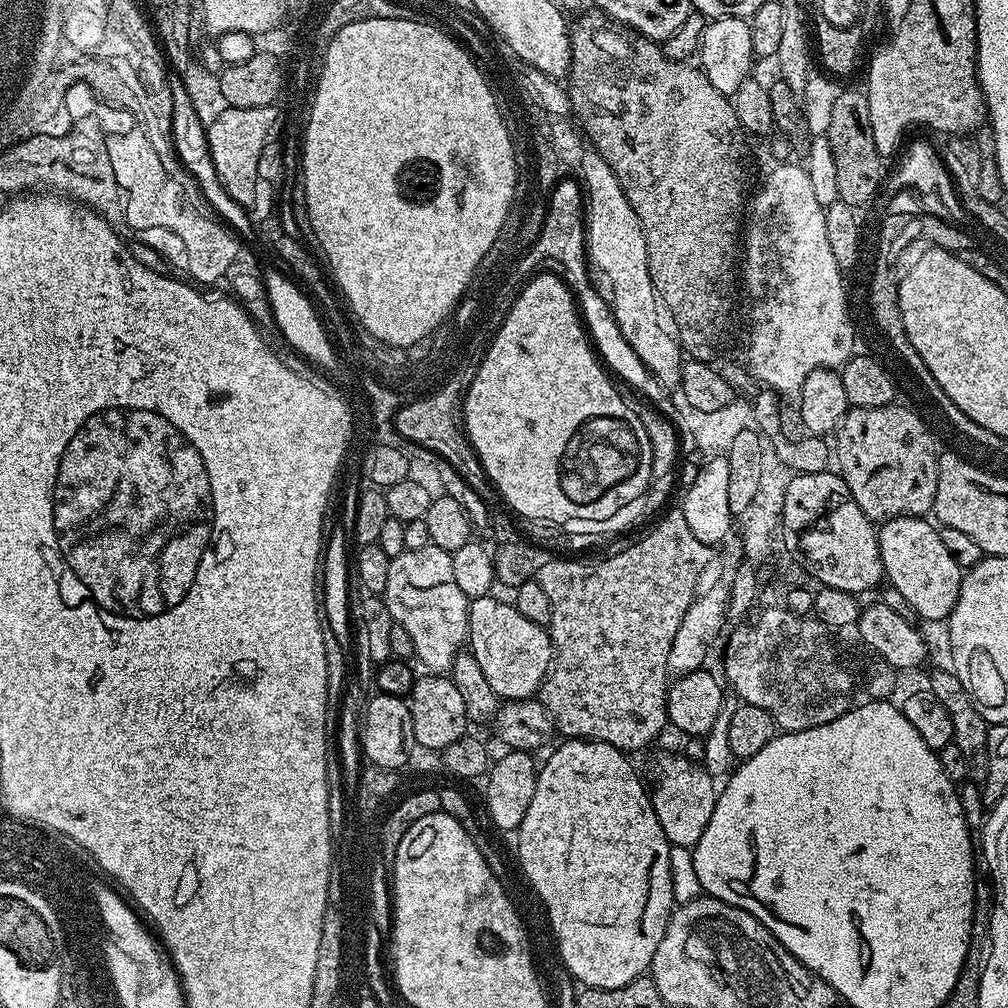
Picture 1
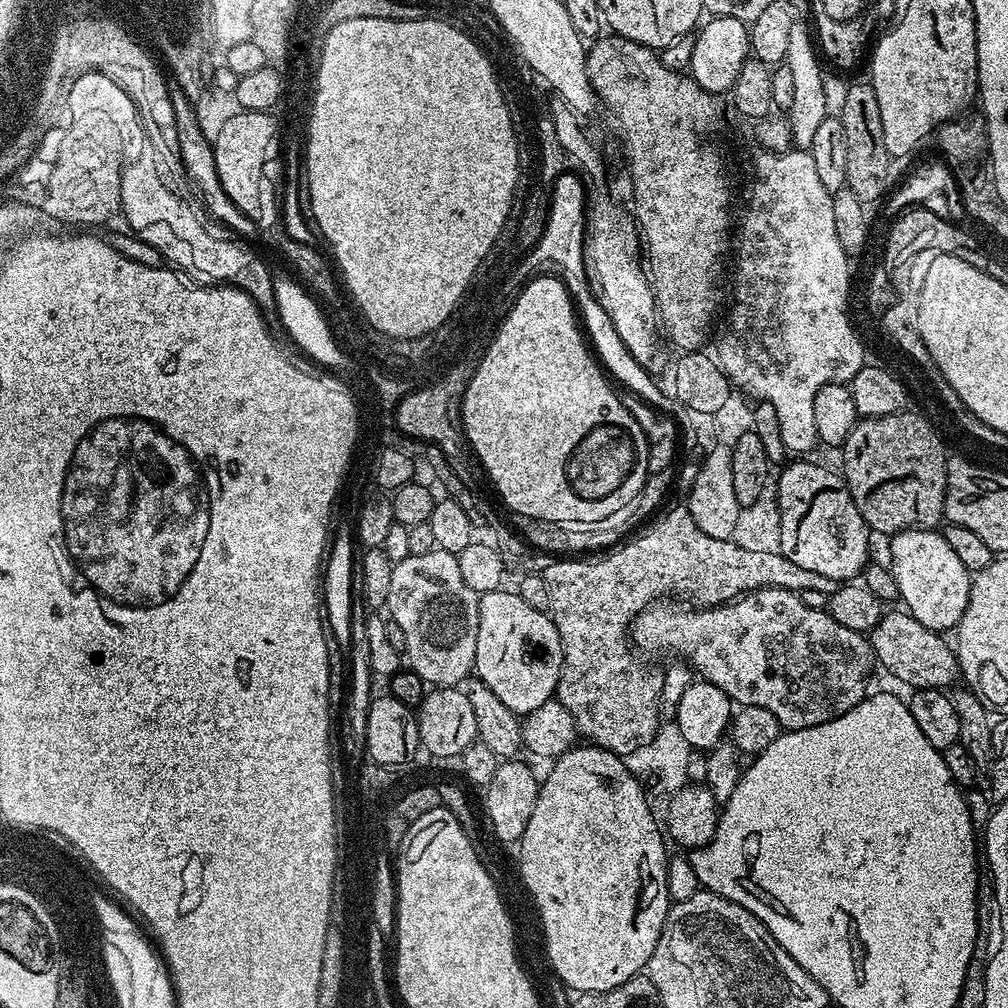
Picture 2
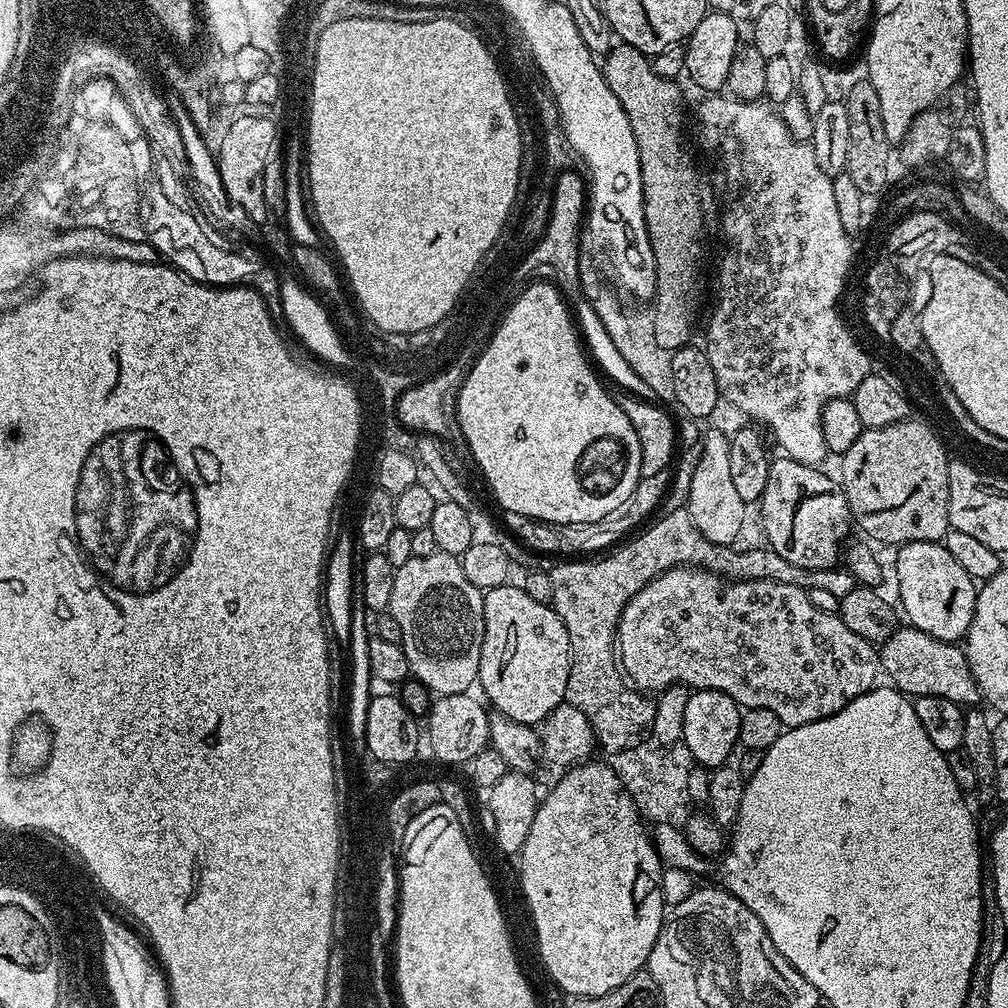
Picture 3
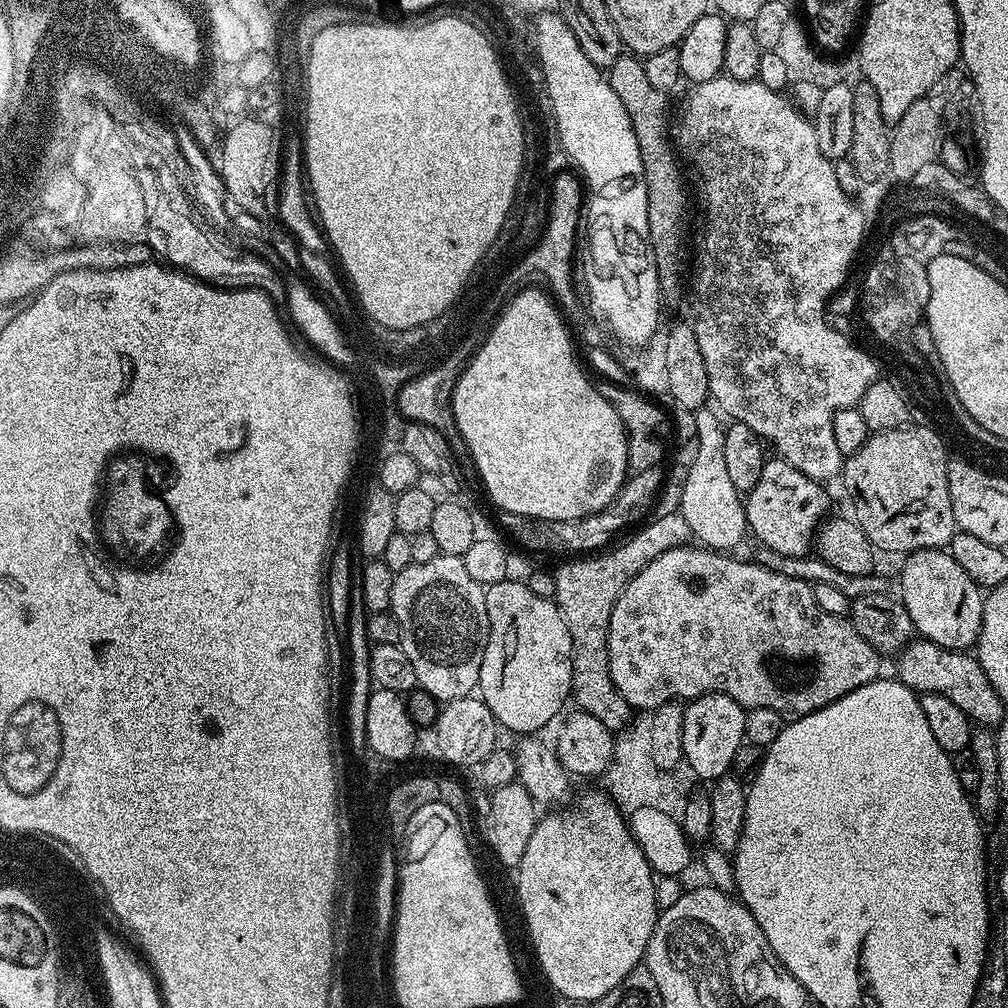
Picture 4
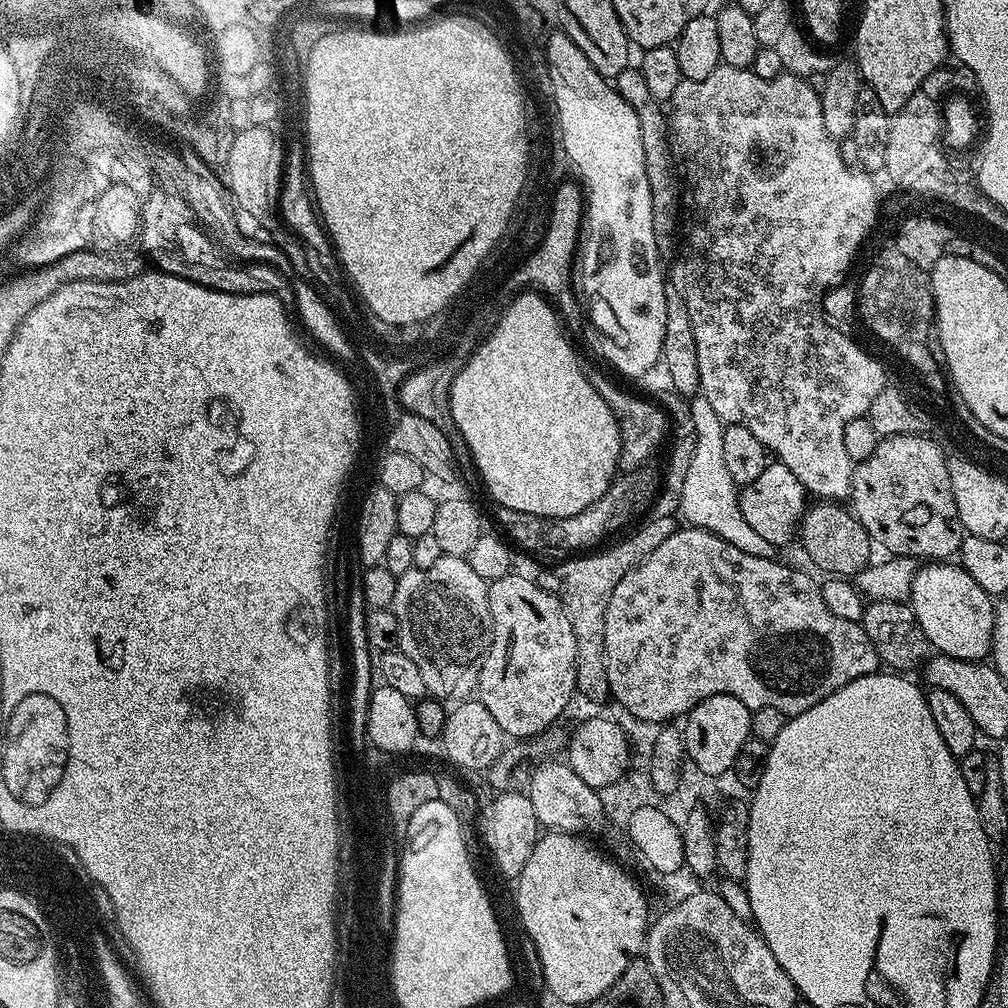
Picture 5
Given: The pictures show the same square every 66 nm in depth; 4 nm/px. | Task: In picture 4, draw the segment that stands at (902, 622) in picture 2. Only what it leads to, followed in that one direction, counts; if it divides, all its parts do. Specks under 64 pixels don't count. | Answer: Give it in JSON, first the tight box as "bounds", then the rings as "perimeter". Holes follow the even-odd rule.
{"bounds":[895,638,1006,726],"perimeter":[[[923,638],[913,639],[895,657],[895,675],[899,680],[917,694],[933,692],[942,694],[962,710],[976,726],[996,726],[1005,719],[1006,701],[994,690],[986,670],[982,670],[975,655],[955,648],[943,648]]]}

